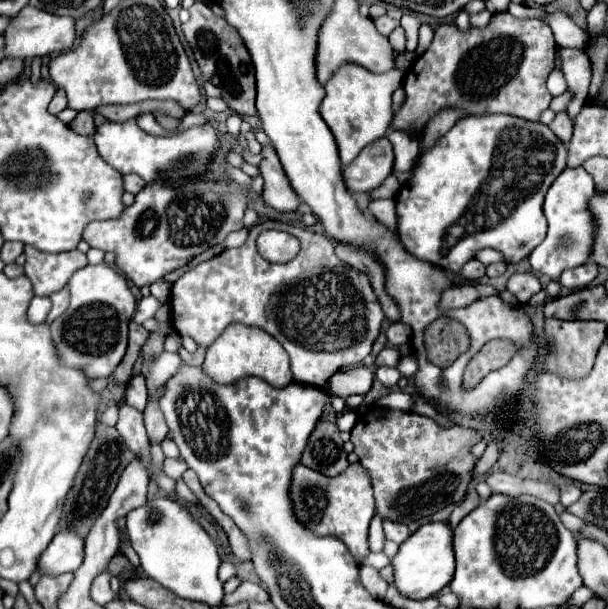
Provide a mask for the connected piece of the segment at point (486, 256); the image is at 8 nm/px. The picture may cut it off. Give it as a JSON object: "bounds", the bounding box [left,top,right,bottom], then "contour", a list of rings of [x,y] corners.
{"bounds":[476,249,506,265],"contour":[[[484,249],[484,251],[478,251],[476,253],[476,259],[480,259],[484,265],[492,265],[492,263],[500,263],[500,261],[506,261],[504,255],[496,249]]]}

